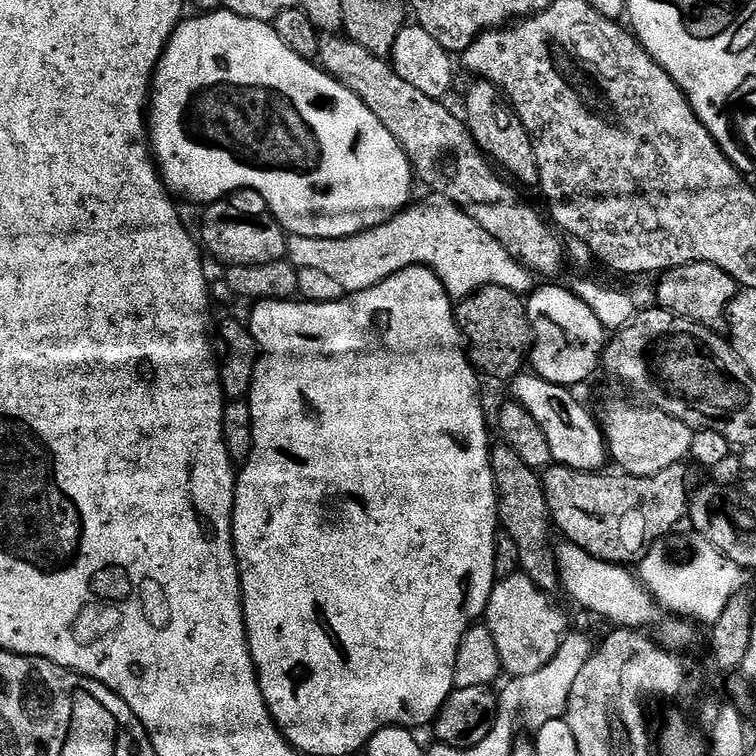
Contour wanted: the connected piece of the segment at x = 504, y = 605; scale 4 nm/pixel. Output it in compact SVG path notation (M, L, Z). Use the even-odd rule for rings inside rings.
M523 574L497 579L492 587L482 620L494 638L494 646L498 646L501 667L509 677L542 670L542 666L558 654L560 643L569 635L568 616L552 600L555 599L549 593L542 592Z

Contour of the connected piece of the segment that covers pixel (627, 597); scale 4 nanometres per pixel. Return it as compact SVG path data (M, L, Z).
M560 542L556 544L556 561L560 566L560 581L563 591L569 592L582 607L596 616L605 616L614 626L651 629L651 624L662 615L662 609L648 589L640 583L635 571L619 564L607 564L594 558L577 544Z

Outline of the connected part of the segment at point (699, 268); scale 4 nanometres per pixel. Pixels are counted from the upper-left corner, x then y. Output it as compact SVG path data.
M695 260L692 264L683 264L671 268L659 277L655 303L673 316L685 316L696 324L706 326L712 332L723 333L730 302L735 298L738 285L726 270L714 266L705 260Z

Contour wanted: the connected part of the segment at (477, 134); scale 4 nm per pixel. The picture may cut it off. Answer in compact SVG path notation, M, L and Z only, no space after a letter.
M476 78L471 82L473 84L469 86L468 93L464 96L462 116L480 151L488 157L493 165L503 169L517 185L539 185L538 158L534 154L534 146L526 126L522 126L518 114L502 95L500 89L488 80Z

